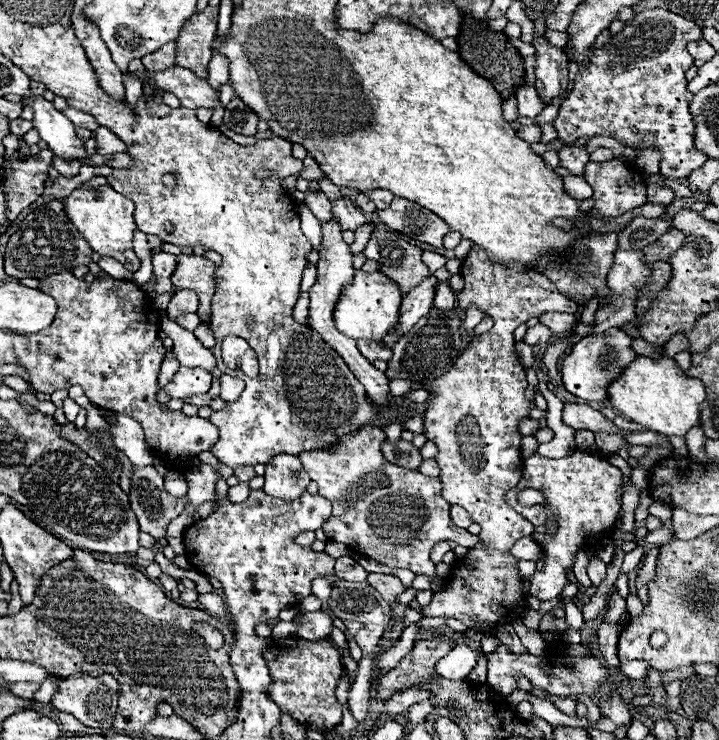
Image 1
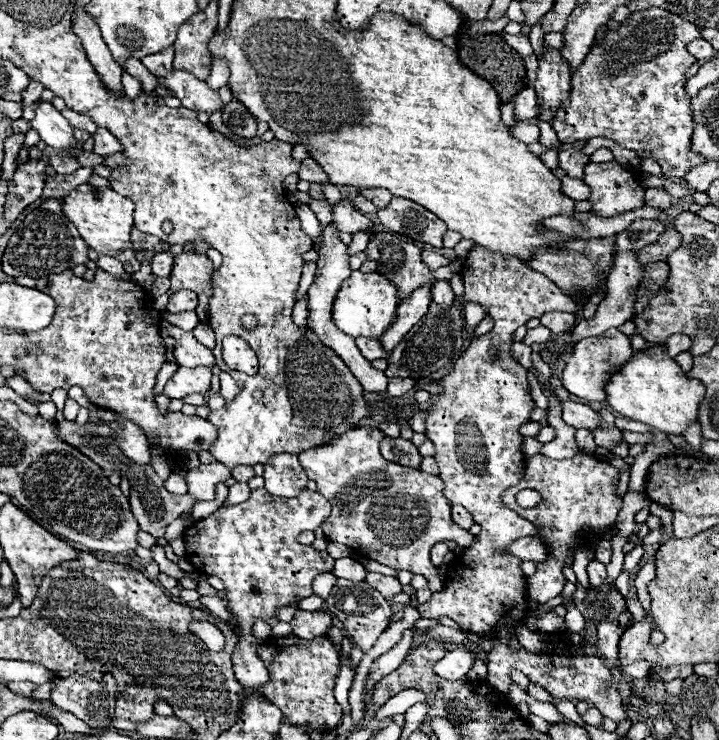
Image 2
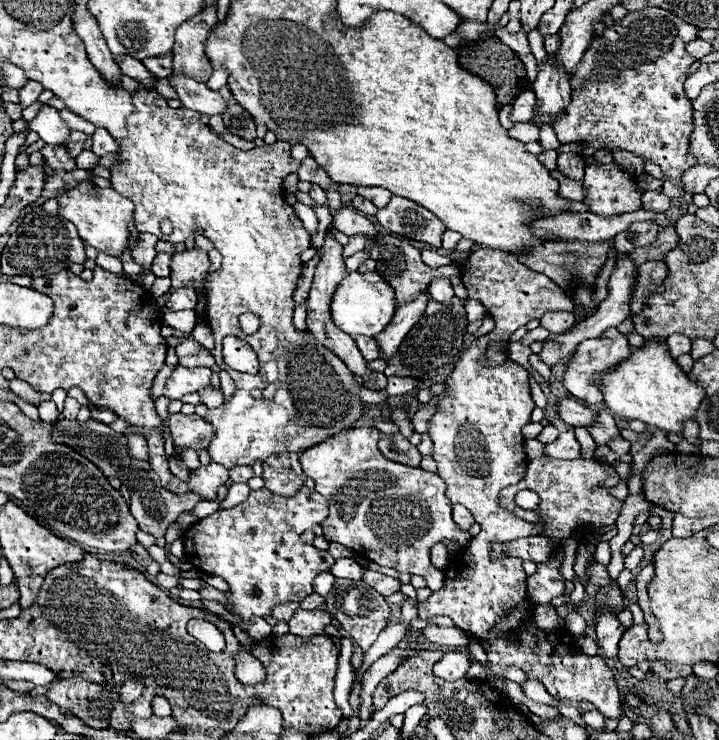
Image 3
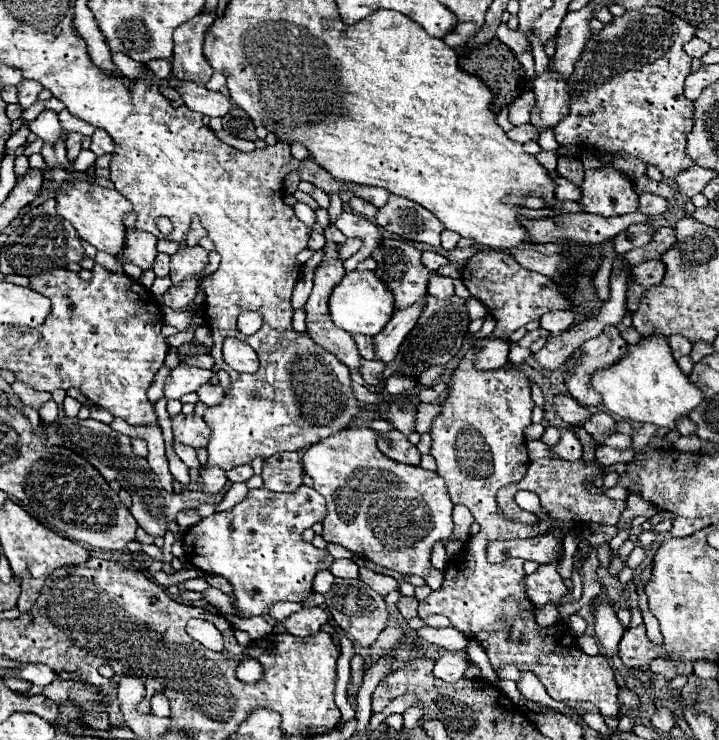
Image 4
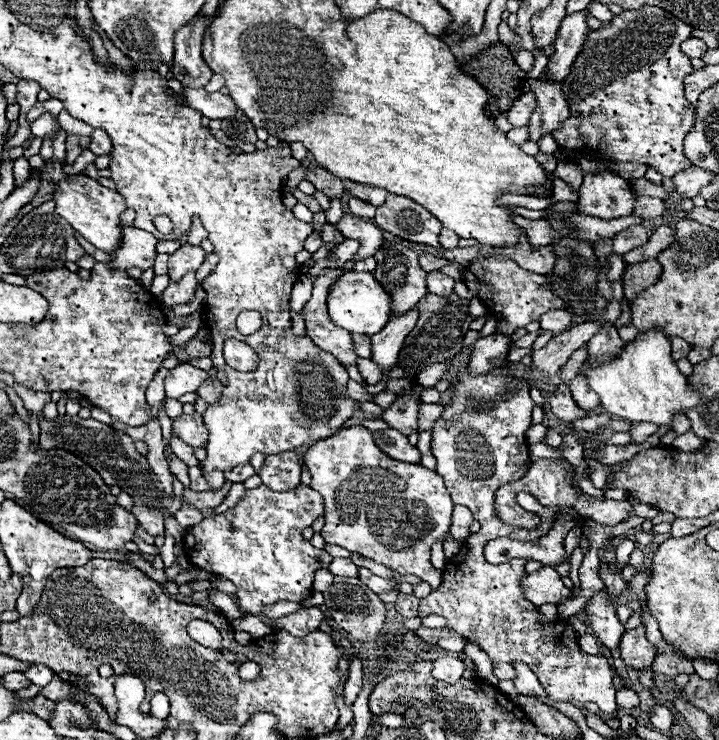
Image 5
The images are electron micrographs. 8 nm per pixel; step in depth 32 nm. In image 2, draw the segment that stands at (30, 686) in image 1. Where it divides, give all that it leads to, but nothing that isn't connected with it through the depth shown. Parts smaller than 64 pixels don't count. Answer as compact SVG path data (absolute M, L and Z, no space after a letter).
M8 682L6 684L14 694L20 694L20 696L26 696L26 698L32 698L32 692L38 688L36 684L32 682Z

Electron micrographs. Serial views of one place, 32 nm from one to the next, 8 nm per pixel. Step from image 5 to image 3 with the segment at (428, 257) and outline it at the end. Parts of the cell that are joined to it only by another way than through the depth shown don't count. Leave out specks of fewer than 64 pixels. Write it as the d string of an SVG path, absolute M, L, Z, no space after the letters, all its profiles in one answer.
M424 250L424 252L422 252L422 262L424 262L426 266L430 266L430 268L440 268L440 266L452 264L450 258L440 256L440 254L436 254L436 252L430 252L430 250Z

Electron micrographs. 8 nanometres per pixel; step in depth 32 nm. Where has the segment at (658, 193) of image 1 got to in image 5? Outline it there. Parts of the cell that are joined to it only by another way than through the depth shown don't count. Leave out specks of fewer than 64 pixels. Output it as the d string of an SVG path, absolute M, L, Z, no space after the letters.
M640 196L636 202L636 208L634 208L634 214L642 216L644 220L662 216L662 212L664 212L664 200L652 198L652 196Z

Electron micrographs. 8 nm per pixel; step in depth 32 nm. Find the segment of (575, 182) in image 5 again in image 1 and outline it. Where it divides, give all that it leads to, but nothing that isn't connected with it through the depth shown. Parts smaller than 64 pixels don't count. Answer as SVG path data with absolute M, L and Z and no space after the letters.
M562 146L558 150L560 156L560 166L568 168L572 176L582 176L586 164L590 162L590 154L586 152L584 146Z

